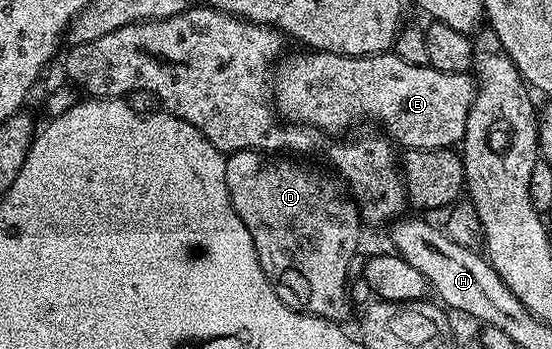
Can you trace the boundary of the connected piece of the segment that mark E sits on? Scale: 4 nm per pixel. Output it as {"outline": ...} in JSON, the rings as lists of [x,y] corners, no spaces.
{"outline":[[[307,52],[305,56],[297,58],[284,57],[278,63],[277,69],[273,74],[273,105],[280,117],[291,124],[298,124],[301,126],[309,126],[316,132],[324,130],[327,134],[335,134],[331,136],[339,136],[342,130],[347,130],[350,126],[358,124],[362,118],[368,118],[371,122],[380,122],[386,133],[389,135],[392,143],[398,144],[400,147],[407,150],[441,150],[444,148],[455,148],[462,143],[467,128],[467,121],[471,112],[471,105],[475,99],[475,92],[477,89],[477,82],[470,73],[466,74],[450,74],[449,72],[437,72],[431,65],[418,66],[411,64],[408,60],[403,60],[401,56],[394,52],[385,54],[370,54],[369,56],[361,56],[360,58],[347,58],[344,54],[325,54],[322,52]]]}

